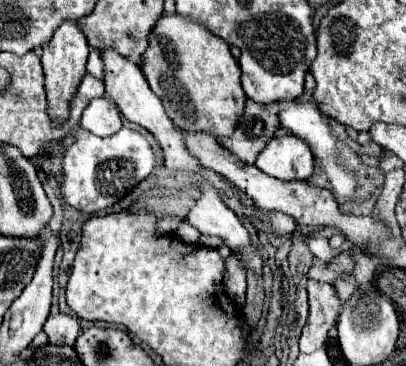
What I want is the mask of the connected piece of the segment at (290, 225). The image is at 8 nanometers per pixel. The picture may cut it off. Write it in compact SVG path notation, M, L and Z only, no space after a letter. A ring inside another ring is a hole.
M264 211L270 217L270 225L278 235L290 235L296 229L296 221L292 217L286 217L284 213L274 213L274 211Z

